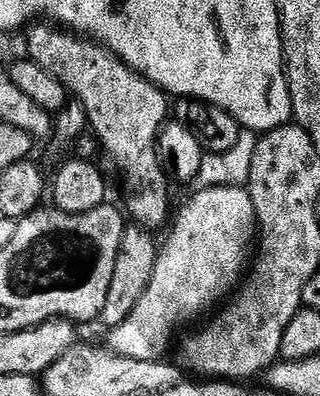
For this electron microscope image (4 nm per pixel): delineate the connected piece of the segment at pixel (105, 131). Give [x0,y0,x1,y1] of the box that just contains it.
[27,22,171,230]

